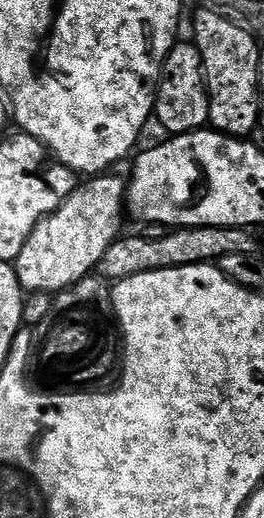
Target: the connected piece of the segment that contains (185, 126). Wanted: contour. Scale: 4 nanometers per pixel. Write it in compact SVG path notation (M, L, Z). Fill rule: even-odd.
M176 43L163 63L153 116L156 121L159 119L160 126L171 136L200 131L210 121L211 97L207 90L207 75L203 72L203 59L194 43Z

